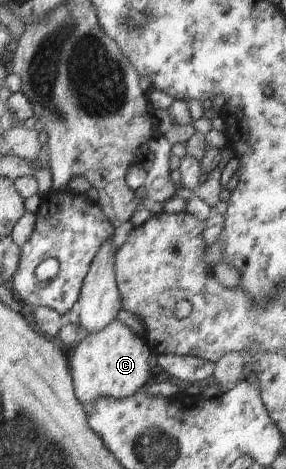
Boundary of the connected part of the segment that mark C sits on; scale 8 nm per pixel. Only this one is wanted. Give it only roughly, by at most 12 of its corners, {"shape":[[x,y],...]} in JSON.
{"shape":[[118,318],[70,360],[83,407],[151,382],[149,346]]}

